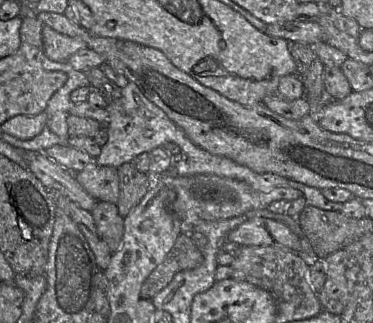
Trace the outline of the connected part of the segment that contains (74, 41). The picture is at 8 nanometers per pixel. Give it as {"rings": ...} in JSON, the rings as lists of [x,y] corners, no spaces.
{"rings":[[[47,25],[42,28],[42,40],[45,55],[55,62],[67,62],[79,50],[88,48],[82,39],[61,34]]]}

